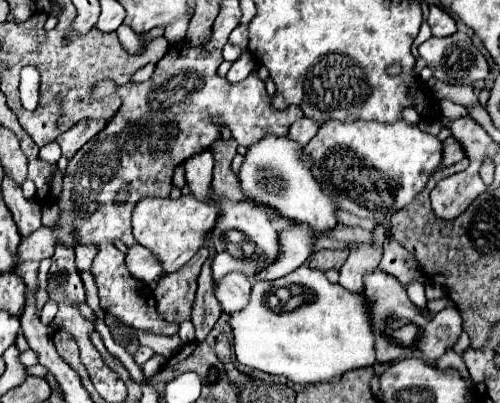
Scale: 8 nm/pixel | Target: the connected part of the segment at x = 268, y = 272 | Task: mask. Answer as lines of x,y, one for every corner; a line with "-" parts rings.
289,226
281,228
279,232
279,248
281,256
277,256
275,262
271,262
267,268
255,274
259,280
277,280
293,272
297,266
305,264
307,258
313,254
315,246
315,234
305,226

